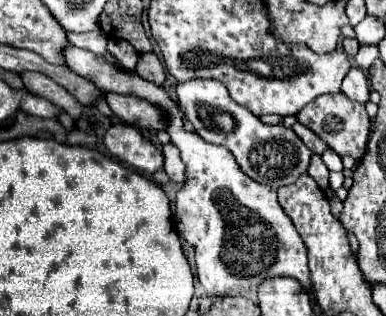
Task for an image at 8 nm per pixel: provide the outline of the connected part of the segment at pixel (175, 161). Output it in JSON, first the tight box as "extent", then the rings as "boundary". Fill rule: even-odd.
{"extent":[163,144,185,184],"boundary":[[[165,144],[163,146],[163,156],[165,156],[165,172],[167,176],[177,182],[177,184],[185,184],[185,164],[181,162],[181,152],[175,144]]]}

